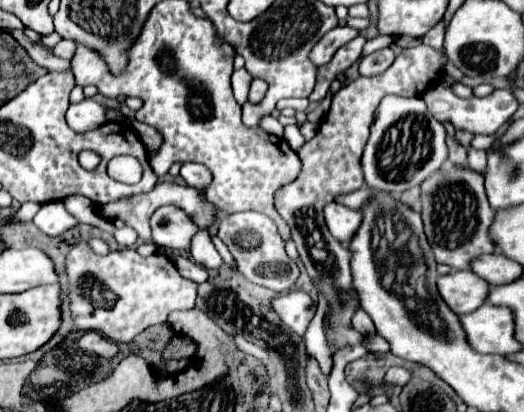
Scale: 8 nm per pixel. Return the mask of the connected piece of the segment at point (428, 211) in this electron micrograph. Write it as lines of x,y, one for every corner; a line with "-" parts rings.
444,163
438,173
422,183
422,193
422,221
438,263
446,263
454,269
468,269
472,259
496,251
496,243
490,237
494,211
488,205
482,175
472,169
460,169
452,163

